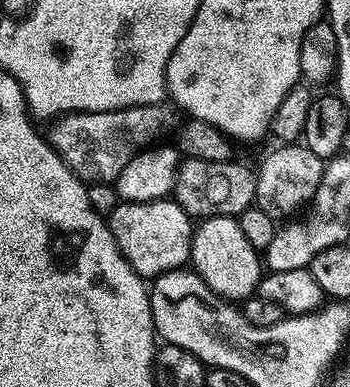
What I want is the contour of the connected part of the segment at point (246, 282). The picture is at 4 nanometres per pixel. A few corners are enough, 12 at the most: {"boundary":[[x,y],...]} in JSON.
{"boundary":[[235,217],[193,229],[190,266],[217,296],[253,297],[261,255]]}

